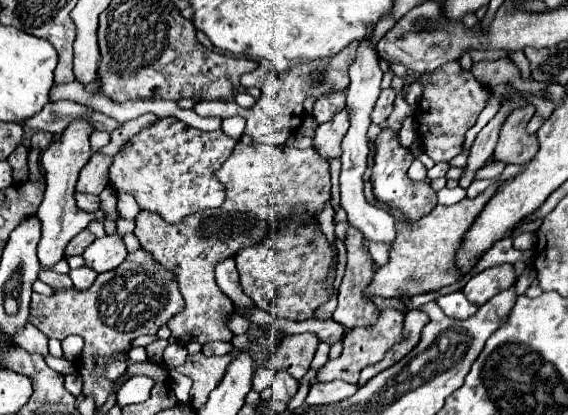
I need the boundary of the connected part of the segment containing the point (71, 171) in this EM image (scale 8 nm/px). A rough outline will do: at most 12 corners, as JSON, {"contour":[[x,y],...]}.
{"contour":[[71,122],[41,154],[47,176],[39,262],[53,266],[69,240],[103,212],[75,204],[91,156],[87,122]]}

